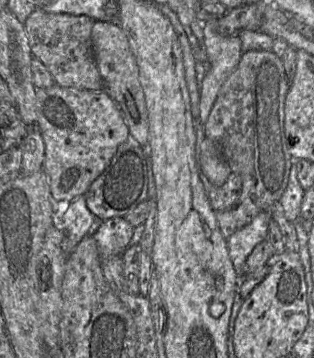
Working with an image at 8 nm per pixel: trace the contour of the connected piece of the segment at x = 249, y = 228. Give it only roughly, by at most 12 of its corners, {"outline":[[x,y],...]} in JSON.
{"outline":[[262,211],[226,240],[237,274],[237,293],[246,260],[267,239],[271,218]]}

